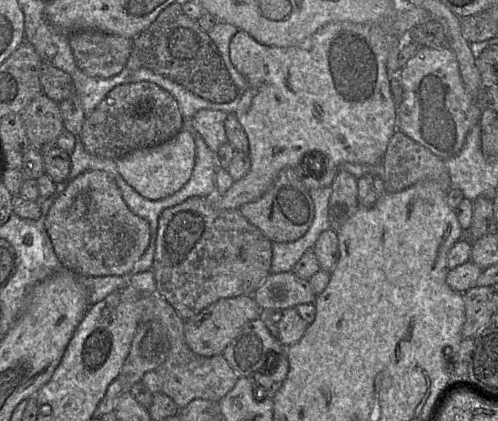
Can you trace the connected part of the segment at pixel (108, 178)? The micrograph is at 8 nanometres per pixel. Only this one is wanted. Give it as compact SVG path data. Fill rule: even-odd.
M88 170L68 181L44 224L63 268L83 276L129 276L150 242L149 223L128 208L114 177L101 170Z

